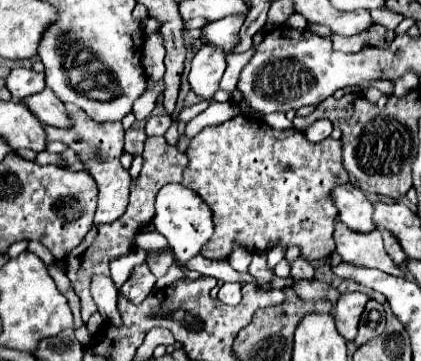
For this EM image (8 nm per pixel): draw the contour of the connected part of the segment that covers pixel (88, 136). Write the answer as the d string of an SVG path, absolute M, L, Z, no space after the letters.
M64 104L66 114L72 120L72 126L68 128L54 128L54 126L44 126L46 138L48 140L60 140L68 148L76 152L76 156L82 160L84 170L96 180L98 184L98 208L94 222L96 224L108 224L120 218L128 206L128 188L130 188L130 174L128 170L120 164L120 154L124 146L124 128L120 122L108 122L108 124L98 124L92 118L84 114L82 108L74 104Z

